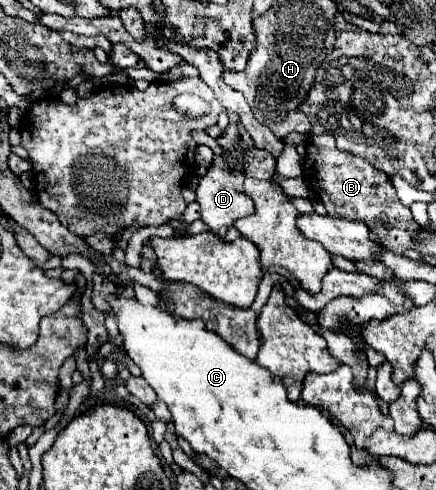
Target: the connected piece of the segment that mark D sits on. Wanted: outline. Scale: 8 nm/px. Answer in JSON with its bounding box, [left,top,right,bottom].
[196,126,254,238]

